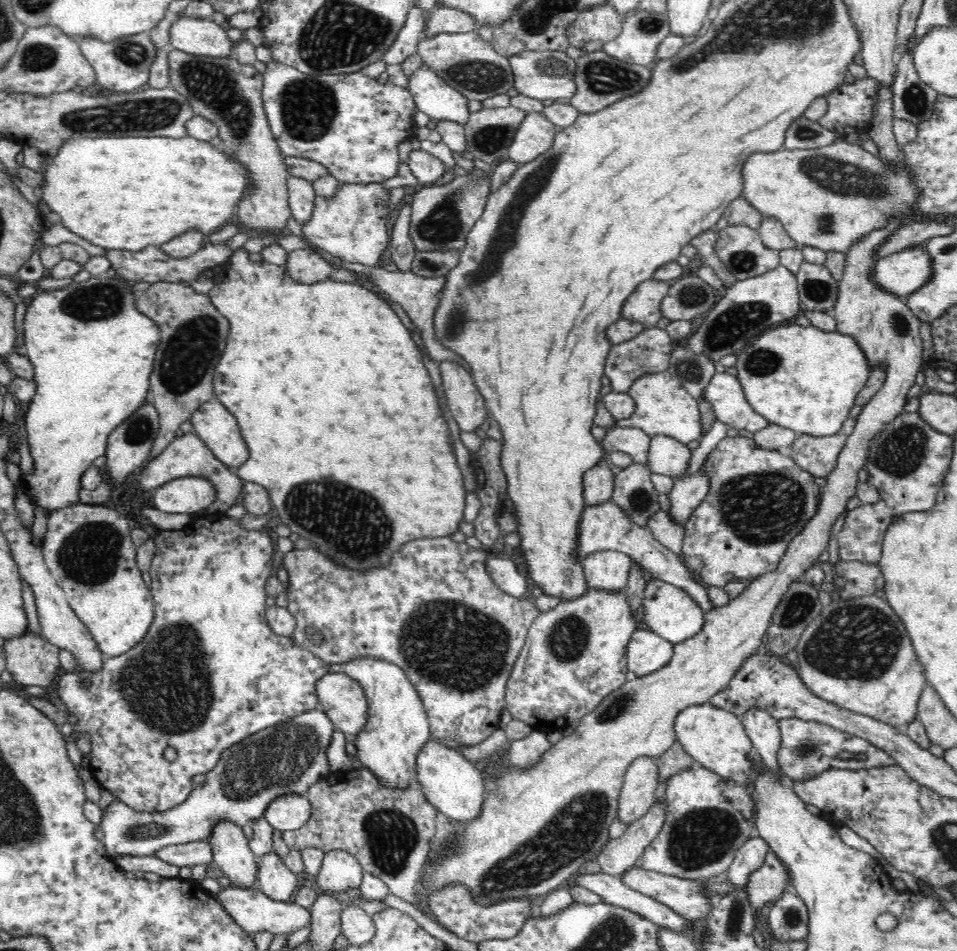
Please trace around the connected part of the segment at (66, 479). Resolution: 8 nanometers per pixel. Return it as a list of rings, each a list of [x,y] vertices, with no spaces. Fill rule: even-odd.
[[[105,275],[92,276],[84,282],[74,281],[59,290],[38,293],[26,308],[22,327],[25,337],[24,346],[26,347],[27,359],[34,366],[36,388],[35,396],[32,397],[28,412],[26,412],[26,418],[24,418],[24,422],[26,422],[24,430],[28,434],[28,446],[30,446],[32,458],[36,462],[36,474],[24,476],[24,482],[26,482],[26,488],[28,488],[28,496],[32,496],[36,506],[55,511],[78,503],[78,491],[81,489],[82,474],[93,466],[96,458],[105,455],[108,434],[110,434],[112,429],[118,428],[118,424],[122,424],[126,418],[130,418],[136,409],[140,409],[143,406],[143,402],[150,400],[150,376],[159,348],[160,333],[158,325],[150,317],[142,314],[134,307],[134,300],[136,300],[136,292],[132,290],[131,282],[118,276],[109,277]]]

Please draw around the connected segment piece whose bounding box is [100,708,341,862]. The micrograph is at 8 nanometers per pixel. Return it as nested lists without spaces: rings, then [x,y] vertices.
[[[318,708],[273,728],[254,732],[238,744],[223,749],[218,764],[206,772],[204,784],[194,789],[178,807],[165,812],[137,812],[116,799],[103,811],[100,821],[107,854],[114,862],[117,857],[155,857],[157,851],[165,847],[208,841],[211,829],[220,818],[226,818],[240,828],[252,827],[257,819],[265,819],[268,804],[276,796],[293,792],[306,797],[310,784],[341,773],[332,768],[326,757],[326,748],[334,730],[334,723]]]

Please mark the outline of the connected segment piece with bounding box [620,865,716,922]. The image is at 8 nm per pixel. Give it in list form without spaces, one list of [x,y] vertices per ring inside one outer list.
[[[639,865],[628,868],[629,870],[623,875],[623,882],[633,890],[641,892],[676,911],[676,914],[683,916],[689,922],[704,922],[712,910],[714,898],[702,894],[703,888],[698,887],[694,881],[683,880],[677,877],[662,875],[658,872],[646,870]]]

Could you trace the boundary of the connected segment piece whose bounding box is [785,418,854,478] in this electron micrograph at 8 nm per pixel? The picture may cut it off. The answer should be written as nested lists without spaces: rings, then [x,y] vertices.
[[[846,418],[842,428],[832,436],[798,434],[785,453],[788,452],[790,458],[795,460],[795,464],[810,475],[828,477],[837,464],[838,452],[842,450],[842,444],[846,444],[850,432],[854,432],[853,422]]]

